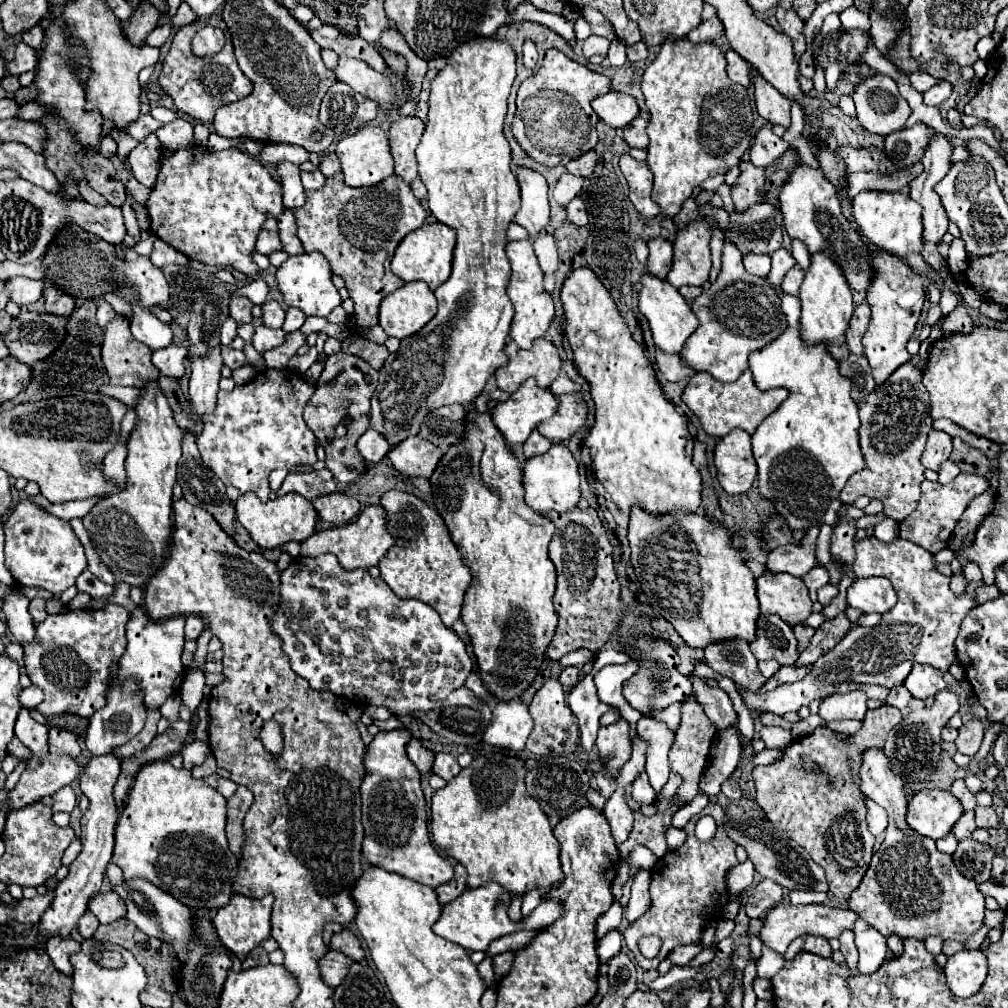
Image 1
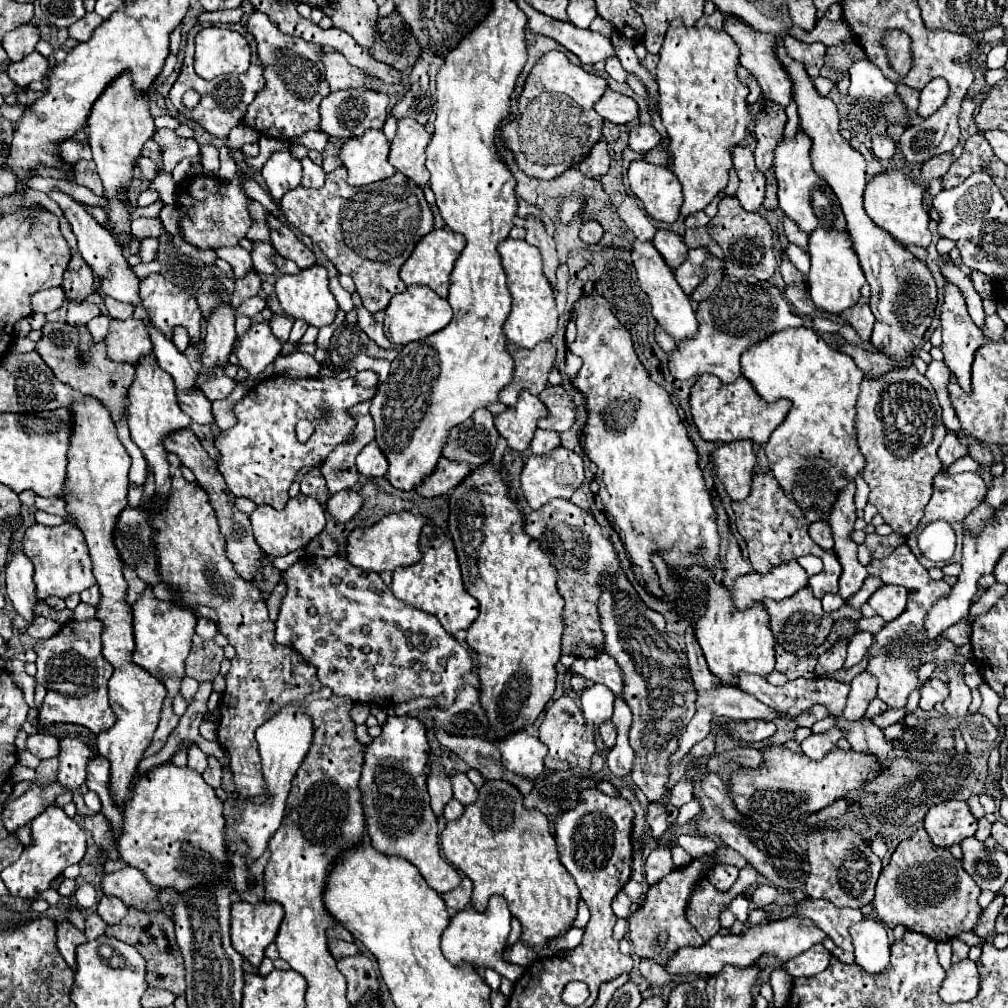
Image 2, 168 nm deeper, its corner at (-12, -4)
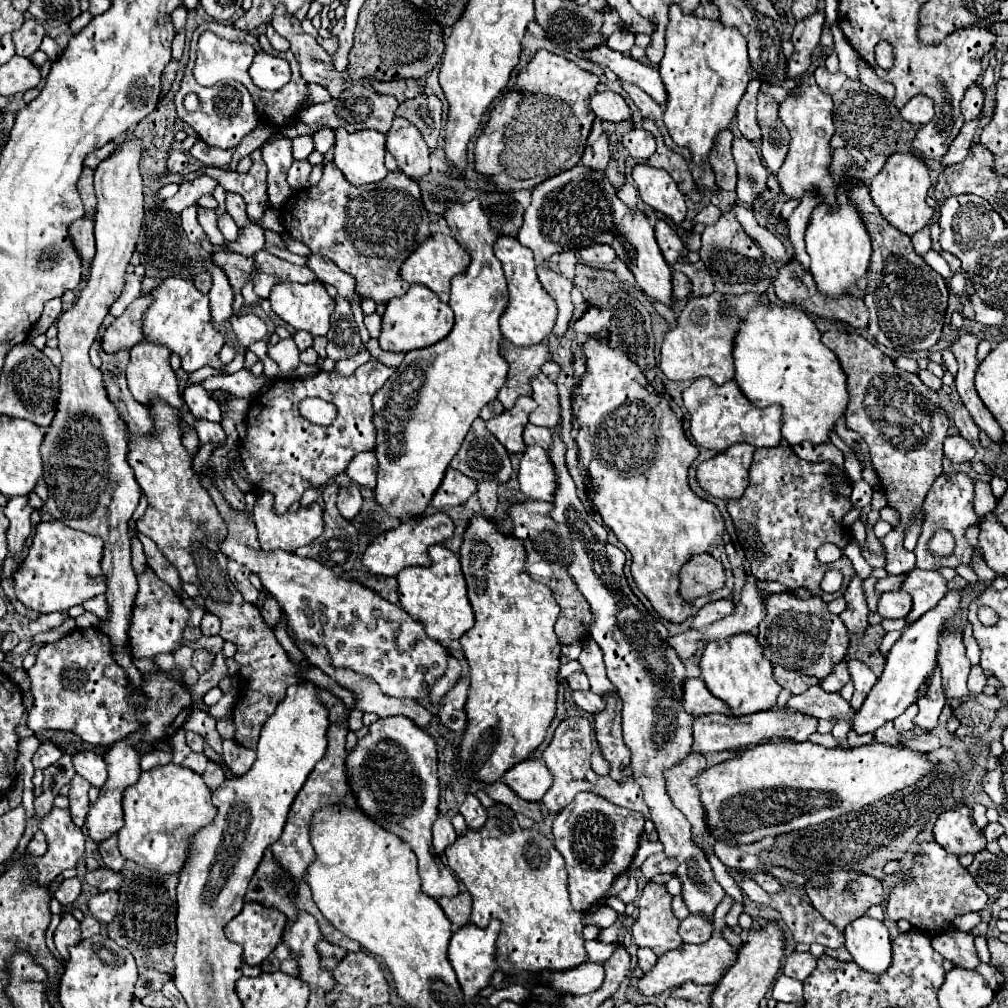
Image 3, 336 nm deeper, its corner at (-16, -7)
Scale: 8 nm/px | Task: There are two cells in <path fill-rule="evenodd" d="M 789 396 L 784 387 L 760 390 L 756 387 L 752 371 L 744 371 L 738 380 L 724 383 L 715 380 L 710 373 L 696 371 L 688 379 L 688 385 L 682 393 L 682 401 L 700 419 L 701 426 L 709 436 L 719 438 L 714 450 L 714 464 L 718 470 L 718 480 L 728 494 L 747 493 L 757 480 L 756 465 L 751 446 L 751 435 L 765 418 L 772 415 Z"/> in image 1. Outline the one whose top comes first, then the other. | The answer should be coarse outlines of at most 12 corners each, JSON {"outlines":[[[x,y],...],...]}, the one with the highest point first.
{"outlines":[[[750,369],[732,383],[688,379],[682,401],[709,436],[754,435],[788,396],[757,388]],[[736,428],[714,450],[728,494],[747,493],[758,475],[751,434]]]}

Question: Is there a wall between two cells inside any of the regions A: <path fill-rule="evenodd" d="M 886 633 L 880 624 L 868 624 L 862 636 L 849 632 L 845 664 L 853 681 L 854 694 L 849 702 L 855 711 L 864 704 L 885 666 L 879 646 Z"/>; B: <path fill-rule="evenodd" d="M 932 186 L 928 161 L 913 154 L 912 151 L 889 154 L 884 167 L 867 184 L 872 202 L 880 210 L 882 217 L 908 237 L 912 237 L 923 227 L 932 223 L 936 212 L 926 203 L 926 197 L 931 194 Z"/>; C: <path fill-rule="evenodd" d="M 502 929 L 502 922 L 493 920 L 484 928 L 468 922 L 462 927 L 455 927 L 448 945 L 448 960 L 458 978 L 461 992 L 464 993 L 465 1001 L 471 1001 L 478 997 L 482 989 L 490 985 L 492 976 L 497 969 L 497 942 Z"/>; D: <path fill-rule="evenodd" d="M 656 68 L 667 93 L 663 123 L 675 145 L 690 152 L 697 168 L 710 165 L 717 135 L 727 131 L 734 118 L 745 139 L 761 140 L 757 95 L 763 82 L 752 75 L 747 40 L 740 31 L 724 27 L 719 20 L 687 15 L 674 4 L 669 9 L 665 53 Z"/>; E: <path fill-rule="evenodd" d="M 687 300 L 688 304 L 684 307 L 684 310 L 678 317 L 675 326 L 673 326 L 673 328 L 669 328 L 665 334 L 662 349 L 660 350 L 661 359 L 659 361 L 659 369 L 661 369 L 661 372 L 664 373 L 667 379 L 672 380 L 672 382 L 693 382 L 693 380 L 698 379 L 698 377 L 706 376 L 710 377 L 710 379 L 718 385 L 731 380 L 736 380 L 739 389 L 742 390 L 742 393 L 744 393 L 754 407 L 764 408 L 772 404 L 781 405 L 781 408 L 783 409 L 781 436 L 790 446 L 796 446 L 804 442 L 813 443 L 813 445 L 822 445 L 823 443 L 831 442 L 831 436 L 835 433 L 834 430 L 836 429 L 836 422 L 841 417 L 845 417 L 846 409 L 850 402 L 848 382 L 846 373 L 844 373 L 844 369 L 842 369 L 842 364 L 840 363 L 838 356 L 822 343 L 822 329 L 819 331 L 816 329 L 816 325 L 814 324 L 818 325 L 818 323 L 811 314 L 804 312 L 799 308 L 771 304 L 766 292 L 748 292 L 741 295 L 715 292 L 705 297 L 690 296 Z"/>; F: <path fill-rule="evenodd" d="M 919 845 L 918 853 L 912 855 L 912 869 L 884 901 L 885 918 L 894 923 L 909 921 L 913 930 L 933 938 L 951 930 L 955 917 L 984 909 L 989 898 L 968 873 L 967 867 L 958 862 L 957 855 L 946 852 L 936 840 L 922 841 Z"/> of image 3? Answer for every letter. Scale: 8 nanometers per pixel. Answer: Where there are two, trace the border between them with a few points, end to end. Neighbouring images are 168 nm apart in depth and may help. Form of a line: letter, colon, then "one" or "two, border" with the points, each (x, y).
A: two, border (846, 656), (861, 660), (878, 676)
B: one
C: one
D: two, border (753, 76), (745, 86), (745, 90), (736, 106), (735, 117)
E: two, border (771, 306), (756, 305), (747, 313), (746, 320), (738, 328), (731, 351), (734, 379)
F: one

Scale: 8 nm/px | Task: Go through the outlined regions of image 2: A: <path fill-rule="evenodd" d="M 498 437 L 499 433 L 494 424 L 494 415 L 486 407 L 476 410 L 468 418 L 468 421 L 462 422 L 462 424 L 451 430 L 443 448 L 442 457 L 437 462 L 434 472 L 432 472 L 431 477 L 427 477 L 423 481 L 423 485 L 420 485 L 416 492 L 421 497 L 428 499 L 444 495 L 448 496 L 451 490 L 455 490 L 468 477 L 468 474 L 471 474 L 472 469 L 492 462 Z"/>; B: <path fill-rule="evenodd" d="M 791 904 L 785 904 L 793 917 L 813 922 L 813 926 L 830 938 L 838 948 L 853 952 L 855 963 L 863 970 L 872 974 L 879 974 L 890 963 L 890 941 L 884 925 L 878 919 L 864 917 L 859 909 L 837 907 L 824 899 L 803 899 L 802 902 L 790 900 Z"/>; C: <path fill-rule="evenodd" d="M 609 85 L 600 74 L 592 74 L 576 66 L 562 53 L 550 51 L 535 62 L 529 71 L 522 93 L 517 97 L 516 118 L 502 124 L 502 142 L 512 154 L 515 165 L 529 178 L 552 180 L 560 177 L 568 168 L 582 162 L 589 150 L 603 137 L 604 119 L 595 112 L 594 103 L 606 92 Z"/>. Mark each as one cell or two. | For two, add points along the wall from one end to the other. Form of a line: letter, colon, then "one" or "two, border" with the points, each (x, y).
A: two, border (442, 457), (452, 461), (464, 461), (472, 468)
B: two, border (864, 917), (856, 921), (848, 929), (853, 951)
C: one

